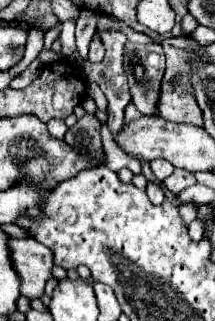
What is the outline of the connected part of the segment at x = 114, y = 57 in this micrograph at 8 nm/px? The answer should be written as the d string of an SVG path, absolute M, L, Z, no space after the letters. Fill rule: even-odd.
M106 30L100 34L106 48L106 56L100 64L82 64L82 74L88 82L96 82L108 100L106 122L110 132L116 136L124 126L124 110L130 102L130 92L122 66L122 52L126 36L120 30Z

